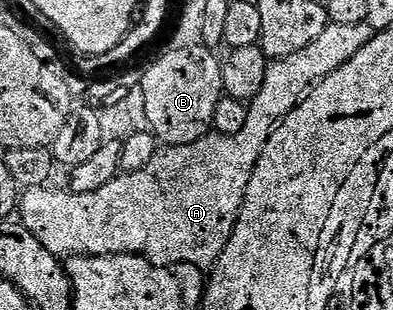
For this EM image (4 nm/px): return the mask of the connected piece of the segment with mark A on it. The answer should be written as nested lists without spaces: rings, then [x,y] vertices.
[[[368,22],[358,25],[329,23],[322,37],[318,37],[318,41],[310,41],[306,49],[298,49],[298,53],[285,60],[269,62],[262,93],[258,93],[258,97],[248,103],[248,116],[242,133],[209,133],[190,145],[165,146],[157,150],[154,161],[150,161],[146,169],[121,173],[94,193],[73,195],[68,189],[52,191],[48,187],[29,187],[18,199],[19,222],[27,231],[34,233],[34,237],[38,237],[38,241],[42,241],[42,245],[46,245],[50,253],[58,257],[141,255],[143,259],[148,259],[159,267],[173,267],[179,263],[201,269],[215,267],[234,233],[236,222],[240,219],[244,194],[266,141],[270,141],[283,119],[304,100],[305,95],[316,84],[330,77],[330,73],[346,65],[346,61],[350,61],[350,57],[354,57],[358,49],[362,49],[372,40],[373,34],[372,26]]]

